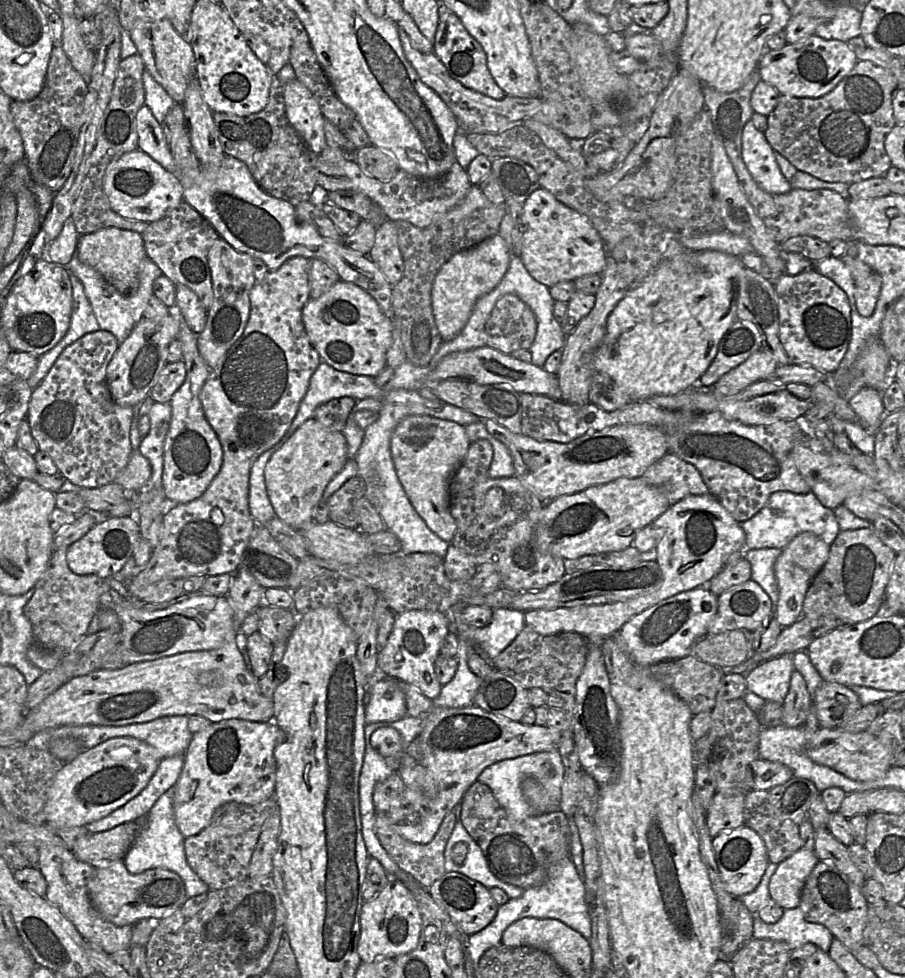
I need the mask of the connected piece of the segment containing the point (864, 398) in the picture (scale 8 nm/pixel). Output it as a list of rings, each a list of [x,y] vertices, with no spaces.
[[[864,387],[848,402],[861,422],[869,427],[873,434],[879,428],[886,414],[882,400],[882,392],[883,390],[876,388]]]

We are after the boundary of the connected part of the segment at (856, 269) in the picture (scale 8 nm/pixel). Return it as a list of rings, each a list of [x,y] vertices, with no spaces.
[[[849,259],[845,263],[854,280],[857,311],[860,315],[867,317],[875,309],[882,279],[876,271],[859,259]]]

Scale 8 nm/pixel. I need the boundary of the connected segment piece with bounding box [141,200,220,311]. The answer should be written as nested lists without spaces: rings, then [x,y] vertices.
[[[184,200],[165,217],[149,223],[141,233],[146,255],[175,285],[184,285],[199,298],[208,311],[213,302],[208,252],[220,237],[214,227]]]

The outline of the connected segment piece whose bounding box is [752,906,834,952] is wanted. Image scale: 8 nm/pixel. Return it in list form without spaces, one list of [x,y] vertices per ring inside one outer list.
[[[800,907],[785,909],[781,919],[773,924],[754,916],[753,938],[785,942],[791,950],[805,943],[813,943],[818,949],[828,951],[834,936],[823,925],[808,922]]]

